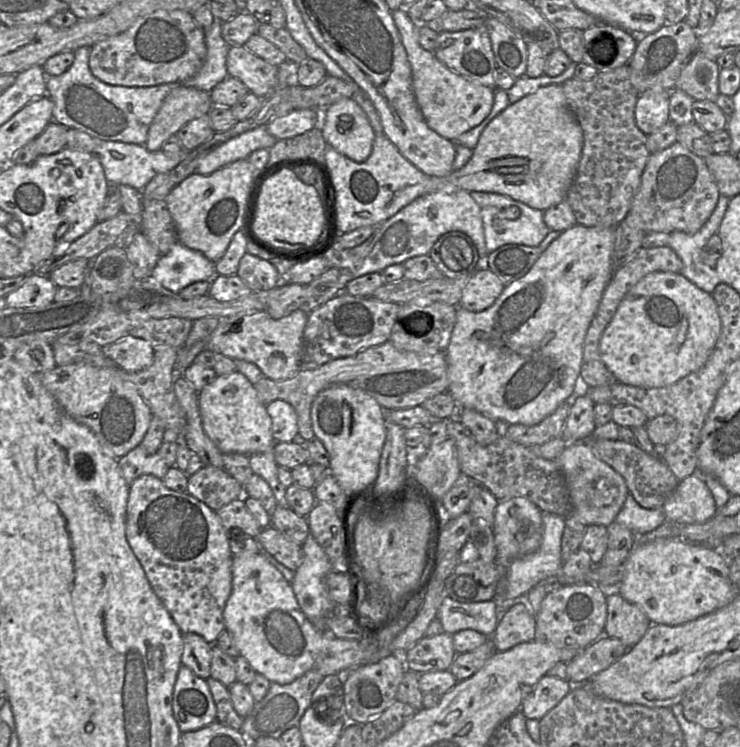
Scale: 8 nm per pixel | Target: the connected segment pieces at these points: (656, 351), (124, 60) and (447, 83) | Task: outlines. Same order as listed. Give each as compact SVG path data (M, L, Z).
M652 272L620 301L600 338L600 355L618 382L642 388L670 386L700 369L721 332L715 300L680 273Z
M158 10L137 19L126 31L95 43L89 67L96 78L109 85L149 87L193 77L206 54L206 34L190 12Z
M435 56L430 64L412 70L412 83L416 102L427 125L449 140L478 126L493 106L494 89L457 74Z

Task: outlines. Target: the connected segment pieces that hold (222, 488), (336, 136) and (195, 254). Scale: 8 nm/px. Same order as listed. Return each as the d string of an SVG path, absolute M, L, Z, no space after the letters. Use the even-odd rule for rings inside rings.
M204 466L188 477L187 492L213 511L244 495L244 487L223 468Z
M342 98L325 109L321 131L327 145L355 162L364 162L372 152L375 132L352 98Z
M176 242L170 251L159 257L151 277L164 288L179 293L185 287L198 281L211 281L216 275L215 263L210 261L202 252L190 249Z

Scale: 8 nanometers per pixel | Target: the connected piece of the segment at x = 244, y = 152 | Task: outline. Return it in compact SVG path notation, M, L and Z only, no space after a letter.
M266 125L246 131L219 145L200 160L196 173L209 175L235 161L246 159L258 149L270 149L277 139L272 136Z

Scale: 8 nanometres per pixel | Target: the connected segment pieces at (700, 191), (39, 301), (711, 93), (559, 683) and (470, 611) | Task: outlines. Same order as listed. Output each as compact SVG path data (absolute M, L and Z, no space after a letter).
M676 141L670 147L649 155L640 186L627 215L632 215L636 227L645 234L681 231L694 234L713 213L720 193L704 158Z
M30 274L25 283L6 296L6 307L44 307L54 302L57 286L49 276Z
M698 50L681 71L675 88L683 90L696 101L716 102L720 94L719 72L716 61Z
M546 674L523 699L520 710L527 719L541 720L572 688L573 684L567 679Z
M446 596L437 612L445 633L450 635L464 629L476 630L487 637L497 627L496 602L494 600L462 603Z

